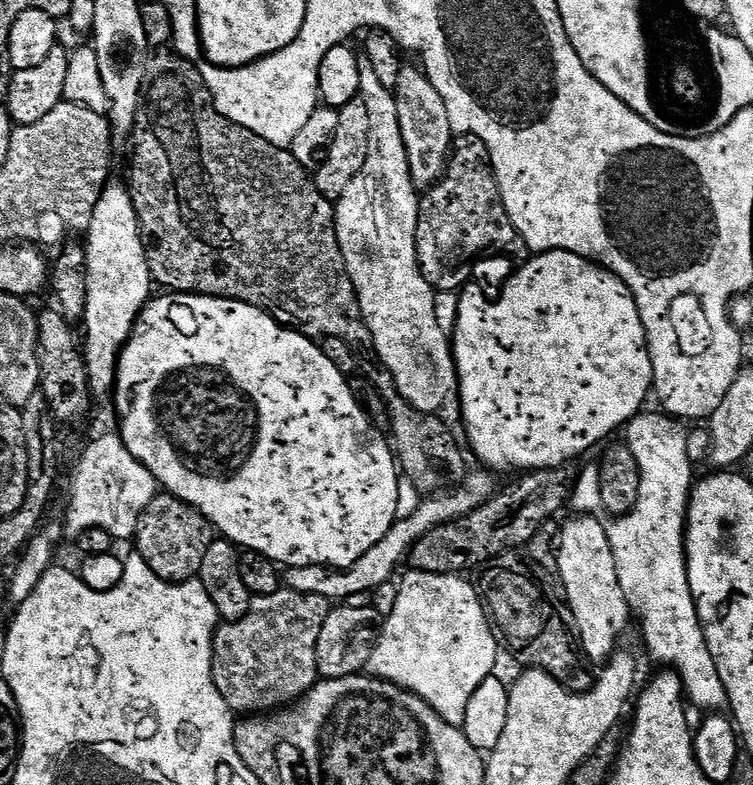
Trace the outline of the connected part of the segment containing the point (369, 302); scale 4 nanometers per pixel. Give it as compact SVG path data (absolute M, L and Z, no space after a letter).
M360 56L358 74L358 99L366 102L366 110L370 110L370 154L366 154L366 166L362 166L358 178L354 178L354 182L346 186L346 194L335 201L338 242L342 258L346 262L346 270L350 274L350 282L354 282L362 318L374 338L378 358L386 366L386 370L390 370L394 386L398 386L398 394L402 394L402 398L406 398L406 402L410 402L414 410L440 414L451 400L453 403L457 399L460 379L456 373L456 360L452 357L449 333L438 326L438 318L434 315L436 292L430 282L426 282L416 257L416 231L421 197L410 174L406 142L402 142L402 126L398 126L398 106L394 93L386 90L382 82L378 82L368 56Z

